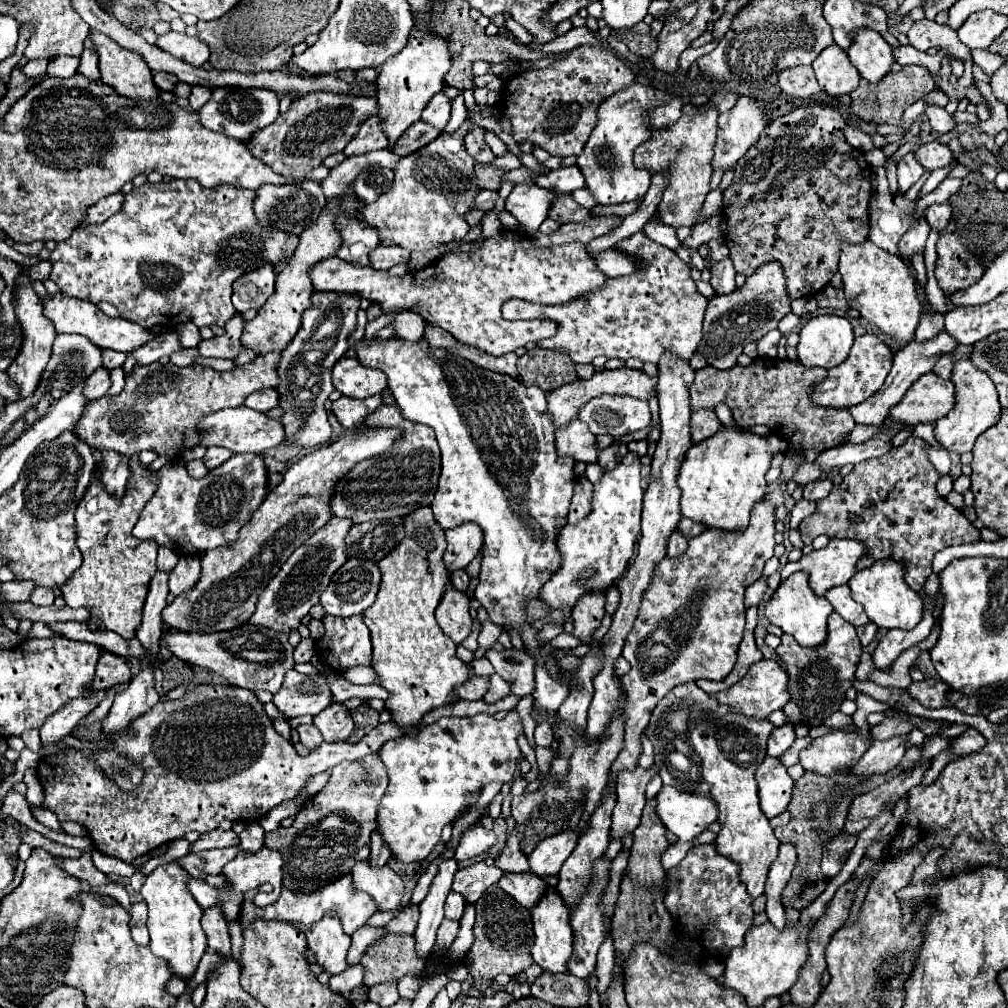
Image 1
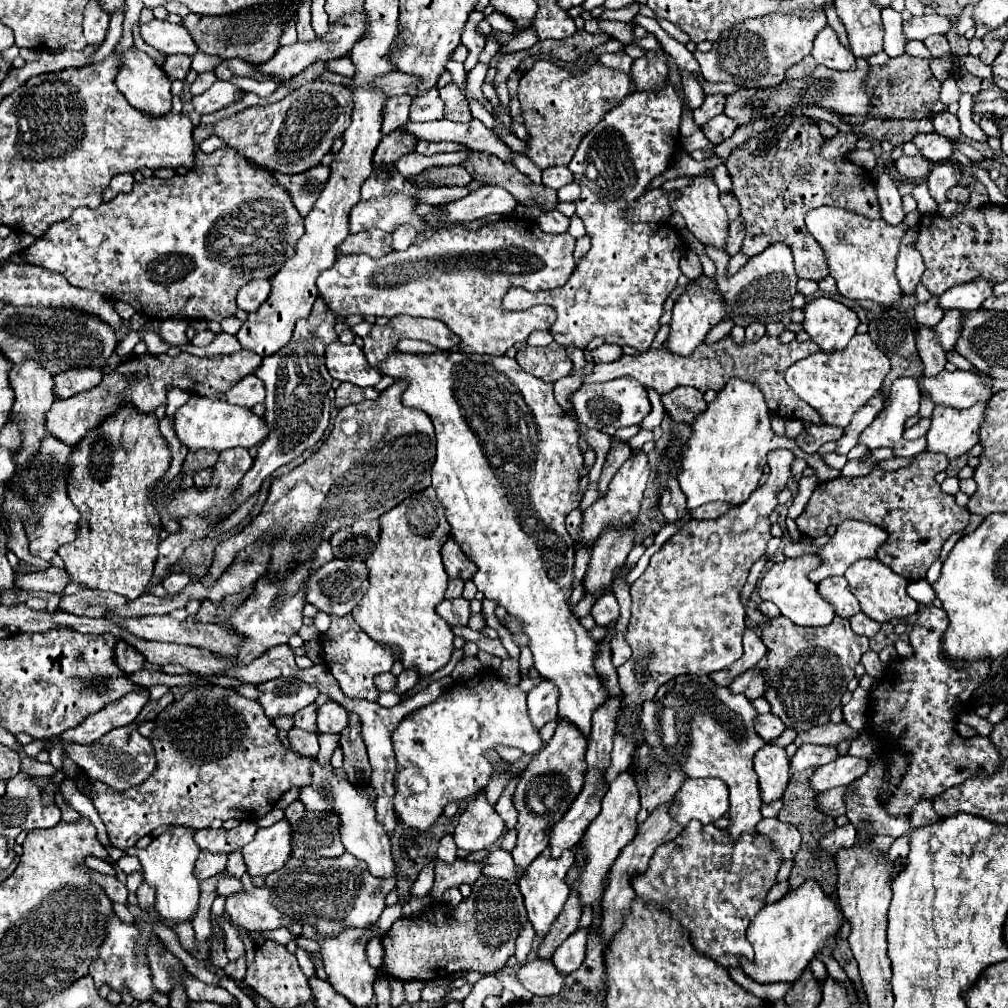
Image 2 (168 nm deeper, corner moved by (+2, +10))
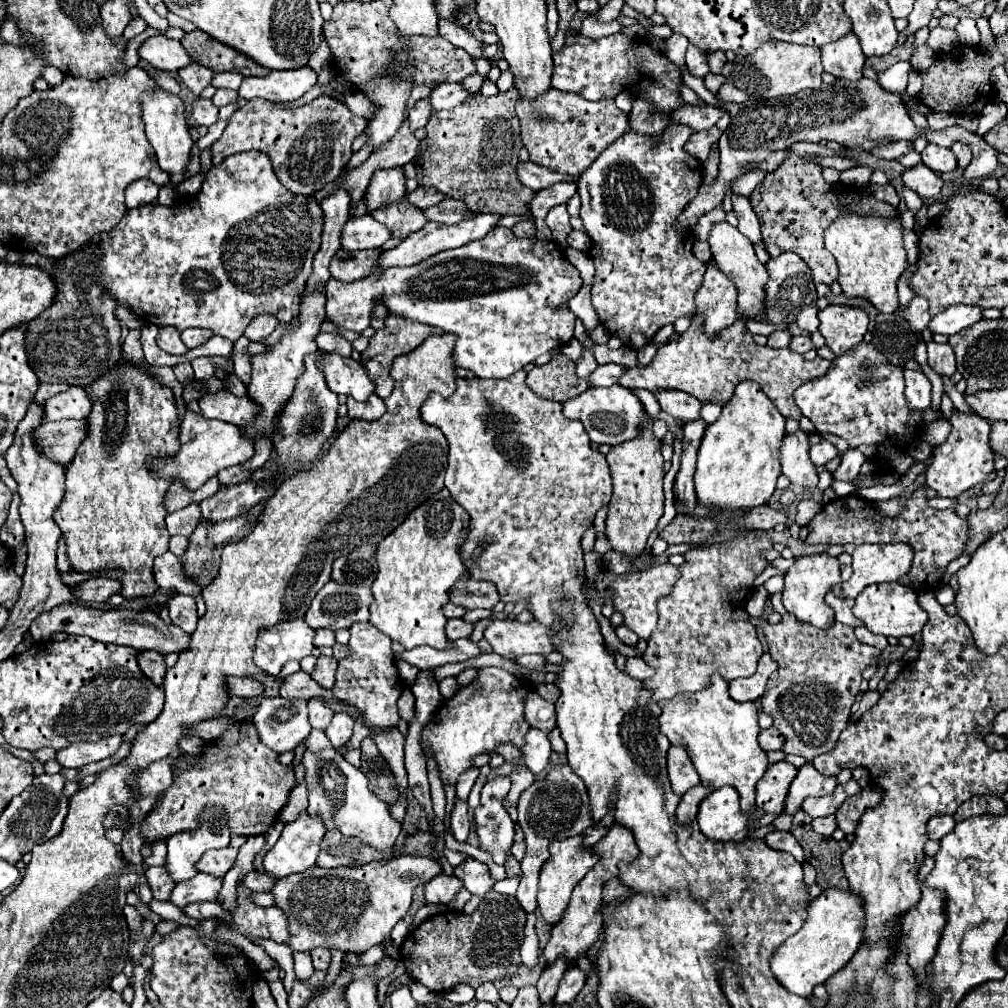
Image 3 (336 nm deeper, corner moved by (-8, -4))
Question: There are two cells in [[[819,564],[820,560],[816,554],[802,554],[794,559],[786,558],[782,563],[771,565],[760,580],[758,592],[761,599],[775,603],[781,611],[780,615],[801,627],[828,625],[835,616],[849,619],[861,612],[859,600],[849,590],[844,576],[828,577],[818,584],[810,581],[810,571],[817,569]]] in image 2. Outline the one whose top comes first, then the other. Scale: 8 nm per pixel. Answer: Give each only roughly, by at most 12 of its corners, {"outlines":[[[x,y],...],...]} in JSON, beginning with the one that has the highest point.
{"outlines":[[[816,554],[771,565],[761,599],[801,627],[828,625],[835,606],[810,581]],[[844,576],[825,578],[819,592],[849,619],[861,612]]]}

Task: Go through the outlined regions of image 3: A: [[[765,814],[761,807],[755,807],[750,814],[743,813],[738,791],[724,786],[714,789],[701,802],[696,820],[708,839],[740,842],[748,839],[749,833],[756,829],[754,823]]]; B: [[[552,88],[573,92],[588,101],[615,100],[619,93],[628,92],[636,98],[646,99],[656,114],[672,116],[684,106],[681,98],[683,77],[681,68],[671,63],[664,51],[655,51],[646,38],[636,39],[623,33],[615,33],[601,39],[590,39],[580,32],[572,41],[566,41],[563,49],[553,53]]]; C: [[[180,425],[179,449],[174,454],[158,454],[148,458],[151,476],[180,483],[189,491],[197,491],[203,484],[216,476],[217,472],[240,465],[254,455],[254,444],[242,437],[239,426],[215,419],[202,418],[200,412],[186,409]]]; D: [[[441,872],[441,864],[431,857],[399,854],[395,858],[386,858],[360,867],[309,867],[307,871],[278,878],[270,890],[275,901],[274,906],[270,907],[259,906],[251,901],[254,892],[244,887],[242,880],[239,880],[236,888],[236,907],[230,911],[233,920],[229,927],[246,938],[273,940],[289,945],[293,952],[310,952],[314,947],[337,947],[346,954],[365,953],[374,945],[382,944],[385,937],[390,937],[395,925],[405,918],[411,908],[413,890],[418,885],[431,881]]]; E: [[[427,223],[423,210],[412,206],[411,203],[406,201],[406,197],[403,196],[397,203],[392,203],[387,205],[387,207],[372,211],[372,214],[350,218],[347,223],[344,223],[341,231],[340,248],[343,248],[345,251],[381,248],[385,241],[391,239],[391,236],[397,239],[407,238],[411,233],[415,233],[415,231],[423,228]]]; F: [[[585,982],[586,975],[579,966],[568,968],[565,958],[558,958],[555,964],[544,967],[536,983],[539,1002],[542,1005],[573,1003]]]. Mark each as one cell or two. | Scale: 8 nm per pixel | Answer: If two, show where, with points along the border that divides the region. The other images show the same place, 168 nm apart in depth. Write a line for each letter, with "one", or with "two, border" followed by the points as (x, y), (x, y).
A: one
B: one
C: one
D: two, border (274, 906), (276, 905), (284, 913), (288, 922), (290, 936), (286, 944)
E: two, border (372, 214), (382, 224), (391, 235)
F: two, border (567, 967), (560, 978), (557, 989), (551, 999), (552, 1002)

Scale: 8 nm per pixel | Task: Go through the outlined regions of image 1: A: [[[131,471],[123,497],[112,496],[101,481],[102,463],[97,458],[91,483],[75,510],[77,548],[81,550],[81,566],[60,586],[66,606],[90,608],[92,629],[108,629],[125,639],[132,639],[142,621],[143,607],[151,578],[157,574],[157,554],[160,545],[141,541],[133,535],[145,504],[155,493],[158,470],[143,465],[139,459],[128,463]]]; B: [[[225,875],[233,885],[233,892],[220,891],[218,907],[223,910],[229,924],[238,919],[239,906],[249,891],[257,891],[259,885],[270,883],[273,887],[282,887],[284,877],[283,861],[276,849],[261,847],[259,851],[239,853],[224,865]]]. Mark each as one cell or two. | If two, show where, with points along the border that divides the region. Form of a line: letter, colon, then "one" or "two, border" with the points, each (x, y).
A: one
B: one

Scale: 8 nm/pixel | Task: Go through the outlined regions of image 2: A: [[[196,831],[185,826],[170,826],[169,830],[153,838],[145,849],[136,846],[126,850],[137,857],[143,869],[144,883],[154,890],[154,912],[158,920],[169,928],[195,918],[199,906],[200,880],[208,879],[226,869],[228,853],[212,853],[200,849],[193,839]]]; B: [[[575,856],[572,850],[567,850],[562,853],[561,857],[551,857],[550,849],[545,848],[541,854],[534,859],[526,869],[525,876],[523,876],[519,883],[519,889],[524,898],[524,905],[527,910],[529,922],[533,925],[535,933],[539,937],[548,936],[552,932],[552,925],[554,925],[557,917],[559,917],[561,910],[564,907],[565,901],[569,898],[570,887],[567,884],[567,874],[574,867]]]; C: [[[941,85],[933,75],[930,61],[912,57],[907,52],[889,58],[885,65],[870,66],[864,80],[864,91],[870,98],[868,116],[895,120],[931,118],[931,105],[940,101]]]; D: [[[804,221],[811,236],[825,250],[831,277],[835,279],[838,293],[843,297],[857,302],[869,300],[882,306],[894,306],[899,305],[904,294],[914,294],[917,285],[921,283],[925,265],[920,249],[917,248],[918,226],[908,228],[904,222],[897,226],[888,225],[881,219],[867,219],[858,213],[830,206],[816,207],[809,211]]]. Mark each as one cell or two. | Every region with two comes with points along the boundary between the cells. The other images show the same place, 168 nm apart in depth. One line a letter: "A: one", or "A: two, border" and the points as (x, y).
A: two, border (201, 849), (194, 860), (193, 867), (193, 873), (199, 880)
B: one
C: one
D: two, border (907, 227), (899, 241), (894, 268), (894, 274), (903, 294)

